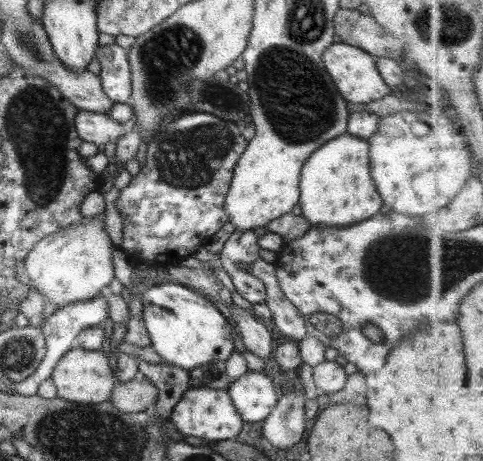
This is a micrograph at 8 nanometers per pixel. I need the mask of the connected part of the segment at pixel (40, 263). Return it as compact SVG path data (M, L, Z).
M104 216L101 219L82 218L79 223L57 230L55 234L44 236L37 241L26 259L23 259L24 272L29 291L41 294L43 303L51 304L55 311L67 304L95 298L113 280L111 251L113 245L104 229Z

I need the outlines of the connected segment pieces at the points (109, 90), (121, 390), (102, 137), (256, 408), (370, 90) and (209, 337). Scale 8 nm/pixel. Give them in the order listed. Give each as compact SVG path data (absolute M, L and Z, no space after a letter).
M116 43L98 46L94 57L101 66L101 89L112 103L130 102L130 69L126 50Z
M144 376L113 387L109 402L117 412L138 413L151 410L157 400L158 390Z
M78 110L74 119L74 130L82 142L94 145L116 143L119 136L135 130L136 121L131 117L124 124L118 124L107 114Z
M249 370L225 390L243 422L261 422L280 397L271 376Z
M331 43L323 52L321 60L325 71L329 74L336 91L347 104L362 105L376 101L390 94L393 90L387 87L377 73L374 57L361 49L345 43Z
M159 282L141 292L142 319L153 351L165 364L190 371L223 360L233 352L234 335L229 323L213 303L185 285Z

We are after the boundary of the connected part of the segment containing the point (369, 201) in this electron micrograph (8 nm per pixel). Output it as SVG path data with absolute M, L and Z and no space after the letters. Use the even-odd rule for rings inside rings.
M346 133L325 142L307 157L300 168L298 189L297 206L309 225L351 226L381 208L369 172L368 143Z

